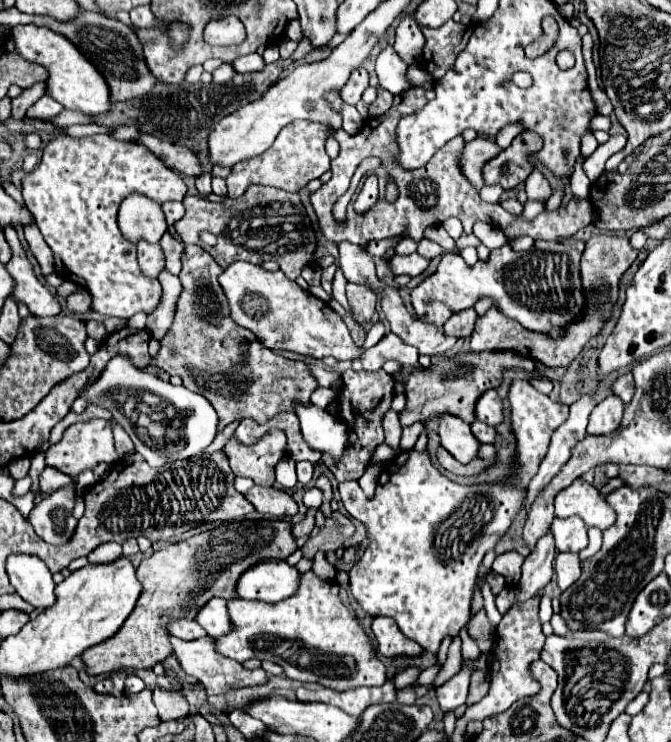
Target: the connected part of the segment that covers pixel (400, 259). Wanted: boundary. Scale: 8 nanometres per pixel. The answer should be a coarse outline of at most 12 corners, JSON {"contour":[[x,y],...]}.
{"contour":[[418,252],[394,256],[390,270],[408,276],[420,276],[430,260]]}

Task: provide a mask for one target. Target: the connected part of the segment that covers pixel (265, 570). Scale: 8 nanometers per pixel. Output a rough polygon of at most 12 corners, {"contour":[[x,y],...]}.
{"contour":[[260,562],[238,580],[238,596],[280,602],[296,594],[300,572]]}

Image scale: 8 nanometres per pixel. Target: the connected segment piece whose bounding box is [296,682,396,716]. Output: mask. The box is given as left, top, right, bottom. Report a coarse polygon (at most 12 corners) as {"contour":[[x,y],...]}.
{"contour":[[392,682],[334,692],[298,688],[298,702],[324,702],[360,716],[368,706],[396,700]]}

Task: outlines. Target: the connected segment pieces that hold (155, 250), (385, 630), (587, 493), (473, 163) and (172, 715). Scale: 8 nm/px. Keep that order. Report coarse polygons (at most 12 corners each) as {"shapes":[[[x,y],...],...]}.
{"shapes":[[[138,242],[138,262],[146,276],[164,268],[160,244]],[[374,618],[378,652],[414,658],[422,648],[398,630],[392,618]],[[578,478],[556,496],[556,516],[606,530],[616,512]],[[476,138],[462,152],[462,172],[476,190],[484,186],[484,164],[502,148]],[[156,686],[160,720],[184,720],[188,702],[178,692]]]}

